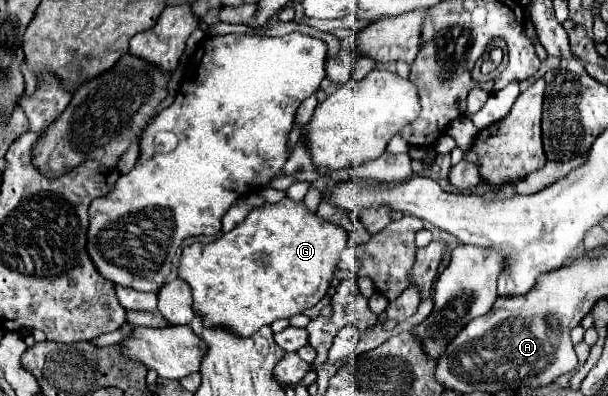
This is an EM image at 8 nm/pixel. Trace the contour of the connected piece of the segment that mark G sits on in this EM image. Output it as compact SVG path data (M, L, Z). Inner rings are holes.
M284 198L278 204L264 204L262 208L252 210L242 224L238 224L230 232L222 234L218 240L214 240L210 244L192 244L192 246L184 248L184 252L180 256L180 266L178 266L178 278L184 280L192 288L192 300L194 300L192 302L192 310L202 318L202 326L206 326L206 328L224 328L224 330L228 330L228 332L232 332L236 336L248 338L254 332L258 332L262 326L270 326L274 320L290 318L294 314L302 314L306 308L312 308L314 304L318 304L326 296L326 290L328 290L330 280L332 280L332 274L334 274L334 270L336 270L336 266L340 262L340 254L344 252L346 246L348 246L348 234L340 226L334 226L330 222L320 220L316 214L306 210L304 202L294 202L290 198Z

